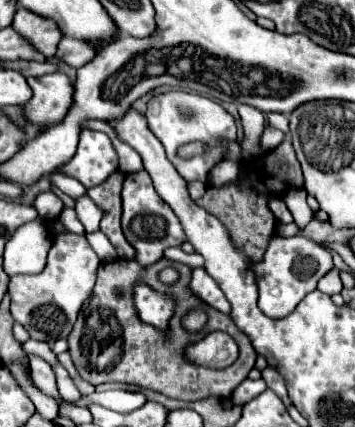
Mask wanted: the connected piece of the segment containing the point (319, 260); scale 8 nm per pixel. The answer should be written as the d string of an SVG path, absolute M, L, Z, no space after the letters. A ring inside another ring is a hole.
M273 236L269 240L265 258L257 262L255 280L259 288L259 308L269 318L285 318L289 316L295 306L317 288L317 282L333 268L331 254L323 246L317 246L313 242L303 242L303 254L289 254L291 242L295 238L281 238Z

